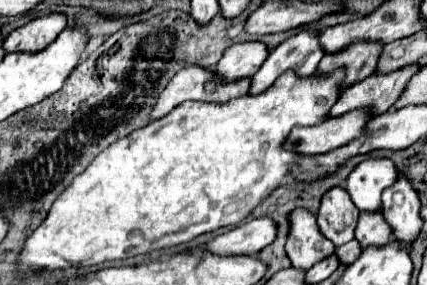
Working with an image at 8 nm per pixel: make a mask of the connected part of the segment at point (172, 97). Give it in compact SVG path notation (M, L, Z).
M193 64L179 70L171 78L167 88L159 96L159 102L155 104L151 118L163 118L185 100L227 102L231 98L247 94L249 86L251 86L251 78L241 78L235 82L219 82L219 78L211 68Z

